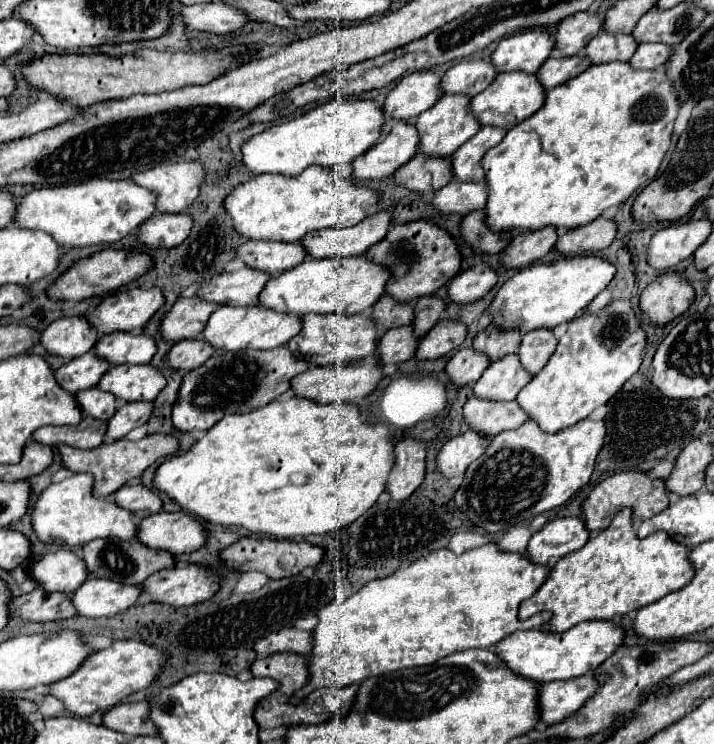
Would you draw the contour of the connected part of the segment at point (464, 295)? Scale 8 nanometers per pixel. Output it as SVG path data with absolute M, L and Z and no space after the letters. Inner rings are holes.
M477 264L465 272L459 272L449 280L447 296L451 302L463 306L483 298L497 284L497 274L487 264Z

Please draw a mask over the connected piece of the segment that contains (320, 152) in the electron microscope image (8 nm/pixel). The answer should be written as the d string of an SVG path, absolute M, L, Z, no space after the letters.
M331 100L315 110L251 136L241 146L241 162L251 174L299 176L309 166L335 168L367 152L379 138L385 118L373 100Z

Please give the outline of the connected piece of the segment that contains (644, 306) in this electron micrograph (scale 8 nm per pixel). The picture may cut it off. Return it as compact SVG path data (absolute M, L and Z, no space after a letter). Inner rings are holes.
M665 272L663 282L651 282L639 298L639 308L653 326L667 326L673 318L681 316L693 302L695 292L689 282L681 280L675 272Z

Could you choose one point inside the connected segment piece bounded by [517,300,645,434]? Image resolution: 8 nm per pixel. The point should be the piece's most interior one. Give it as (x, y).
(596, 355)

